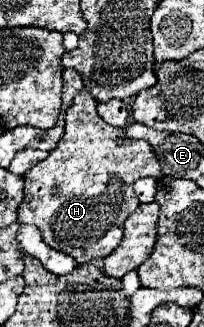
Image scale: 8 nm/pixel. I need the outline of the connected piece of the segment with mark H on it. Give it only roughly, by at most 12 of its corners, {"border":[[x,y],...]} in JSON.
{"border":[[84,89],[24,173],[18,221],[78,265],[108,257],[160,177]]}

